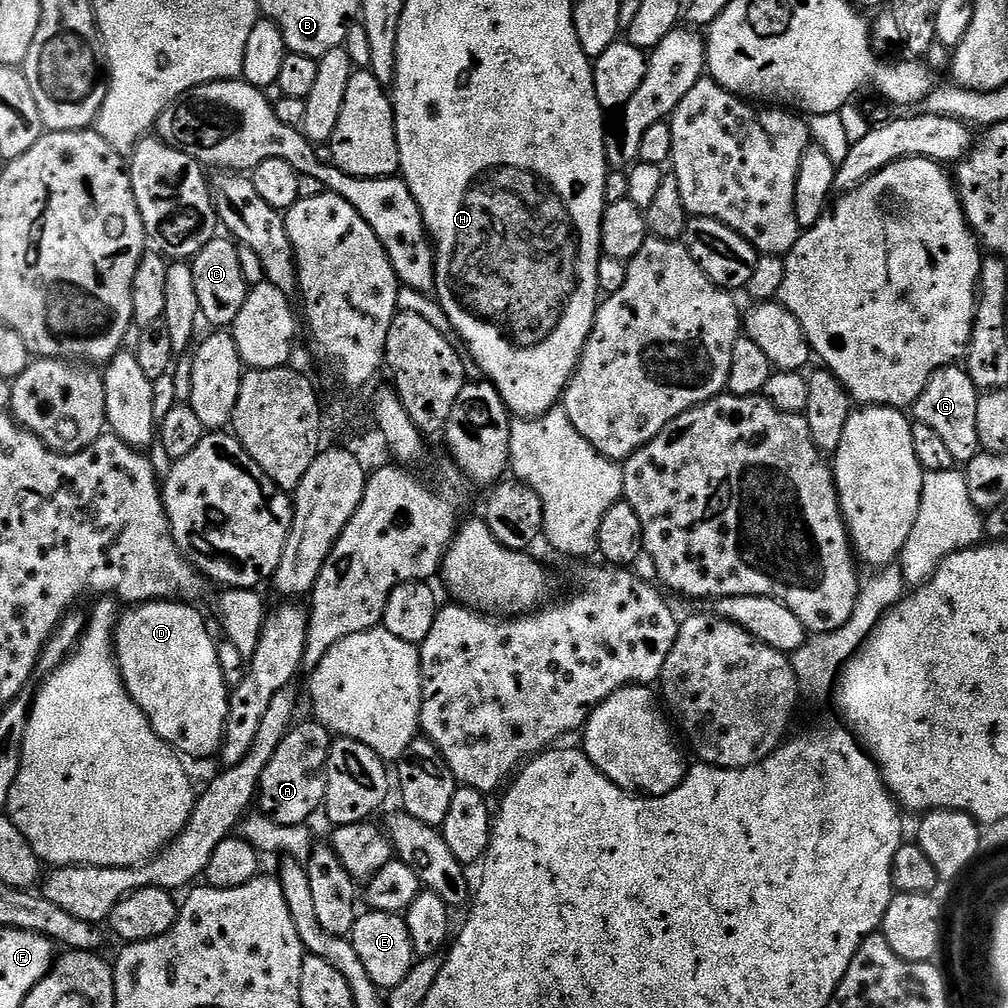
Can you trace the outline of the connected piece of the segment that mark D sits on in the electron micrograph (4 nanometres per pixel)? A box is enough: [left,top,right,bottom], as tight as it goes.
[114,600,230,757]

